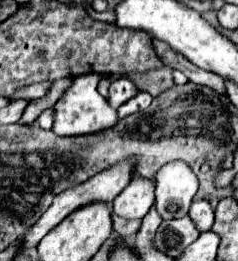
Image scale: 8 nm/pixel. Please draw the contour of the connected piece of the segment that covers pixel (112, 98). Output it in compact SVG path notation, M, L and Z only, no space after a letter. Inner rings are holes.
M120 77L120 79L114 79L112 85L110 85L110 93L108 93L108 101L112 103L112 107L120 107L122 103L126 103L130 97L134 97L138 93L136 85L126 79L126 77Z

